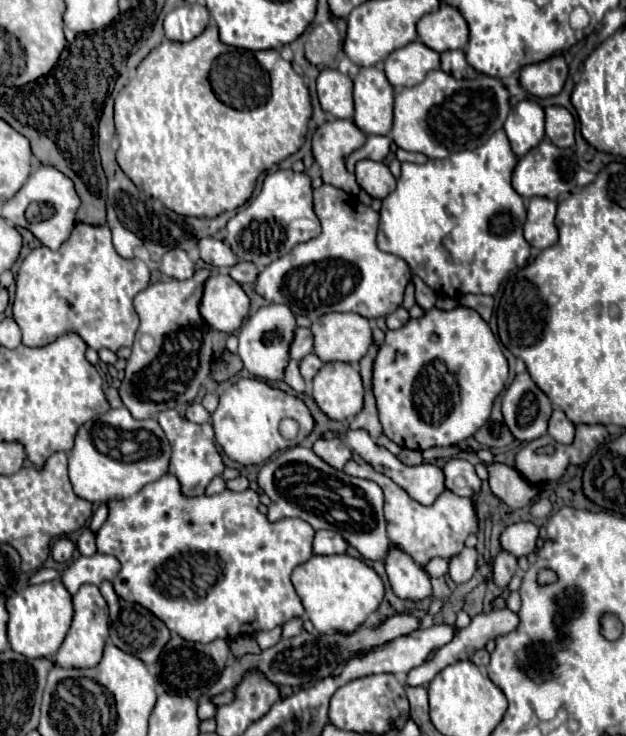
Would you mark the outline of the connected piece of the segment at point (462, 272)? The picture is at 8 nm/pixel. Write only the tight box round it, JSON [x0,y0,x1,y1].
[378,130,530,298]

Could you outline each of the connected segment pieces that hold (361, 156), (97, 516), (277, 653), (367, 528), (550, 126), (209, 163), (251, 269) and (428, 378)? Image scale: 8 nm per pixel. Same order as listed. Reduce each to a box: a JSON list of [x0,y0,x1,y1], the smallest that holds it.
[[346,136,390,172],[90,504,108,532],[198,612,418,720],[258,446,390,560],[546,106,574,148],[114,22,312,218],[230,262,258,284],[374,306,508,450]]

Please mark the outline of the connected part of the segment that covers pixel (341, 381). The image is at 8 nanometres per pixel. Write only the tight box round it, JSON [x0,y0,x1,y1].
[314,362,362,420]

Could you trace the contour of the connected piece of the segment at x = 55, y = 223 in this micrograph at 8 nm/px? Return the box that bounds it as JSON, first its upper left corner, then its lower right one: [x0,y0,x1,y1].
[2,166,80,248]

